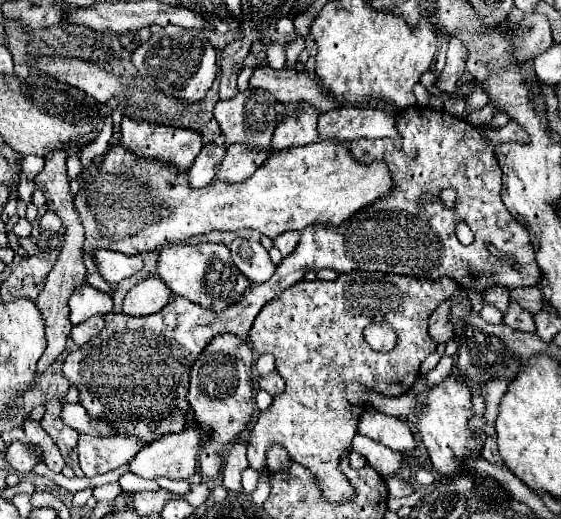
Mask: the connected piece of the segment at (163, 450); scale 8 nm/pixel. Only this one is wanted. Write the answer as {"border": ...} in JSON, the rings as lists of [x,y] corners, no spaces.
{"border":[[[185,429],[181,433],[173,435],[163,435],[161,439],[149,443],[149,447],[143,447],[129,463],[127,471],[133,475],[139,475],[143,479],[157,479],[157,477],[167,477],[167,479],[189,479],[193,473],[197,473],[197,451],[201,443],[201,431],[199,429]]]}

